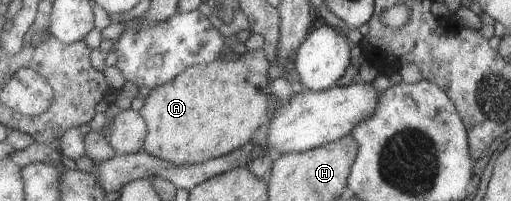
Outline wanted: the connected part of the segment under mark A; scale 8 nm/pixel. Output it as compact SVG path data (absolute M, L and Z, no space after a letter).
M262 49L246 50L235 59L188 67L172 82L156 87L147 95L145 107L140 109L149 130L144 149L179 165L200 164L237 151L238 147L251 141L258 127L270 114L269 67L271 65Z

